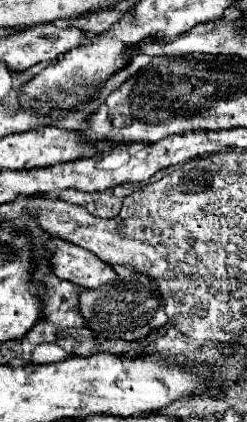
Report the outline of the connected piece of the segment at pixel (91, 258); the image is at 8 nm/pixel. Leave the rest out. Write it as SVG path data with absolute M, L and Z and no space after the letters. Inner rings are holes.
M55 239L47 245L51 251L53 273L85 289L99 289L115 281L115 269L103 263L95 253L75 247L73 243Z

